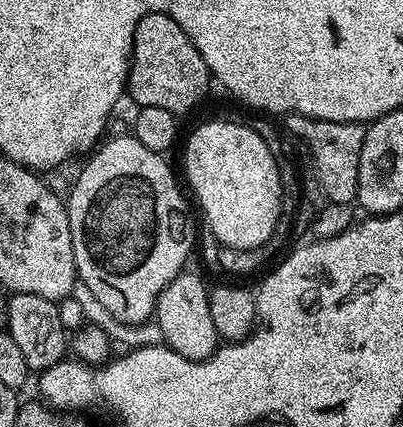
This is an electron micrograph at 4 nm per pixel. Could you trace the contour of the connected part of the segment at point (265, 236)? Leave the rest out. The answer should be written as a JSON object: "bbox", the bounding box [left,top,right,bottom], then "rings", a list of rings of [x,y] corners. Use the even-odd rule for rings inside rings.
{"bbox":[183,119,285,251],"rings":[[[215,119],[212,123],[203,123],[187,139],[187,152],[183,155],[183,167],[187,170],[187,179],[191,182],[191,191],[195,194],[195,199],[199,202],[199,207],[203,210],[203,219],[207,222],[207,227],[211,230],[210,238],[216,243],[224,243],[233,249],[242,251],[256,251],[259,247],[267,247],[270,239],[274,237],[275,230],[279,227],[279,214],[283,211],[283,190],[285,184],[283,178],[279,176],[279,159],[276,152],[269,145],[265,145],[263,138],[256,133],[254,126],[246,127],[243,123],[230,123],[227,119]]]}

